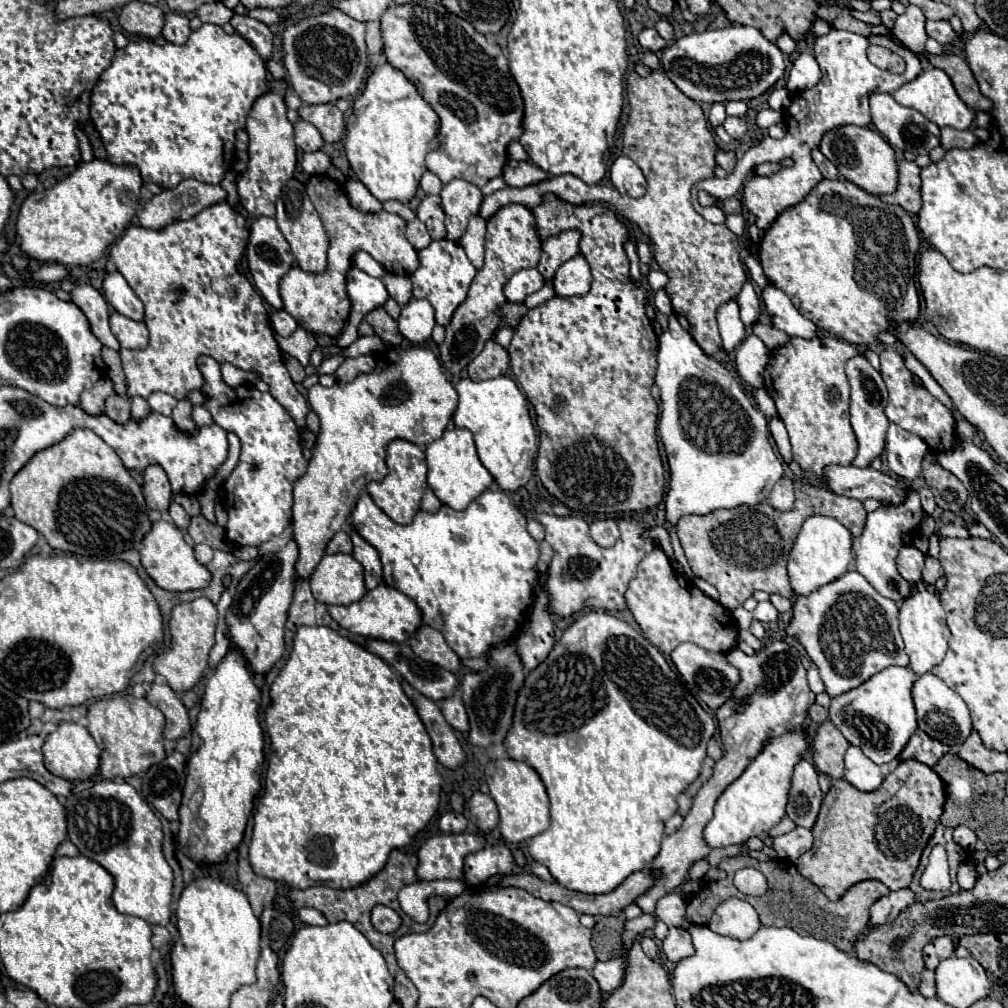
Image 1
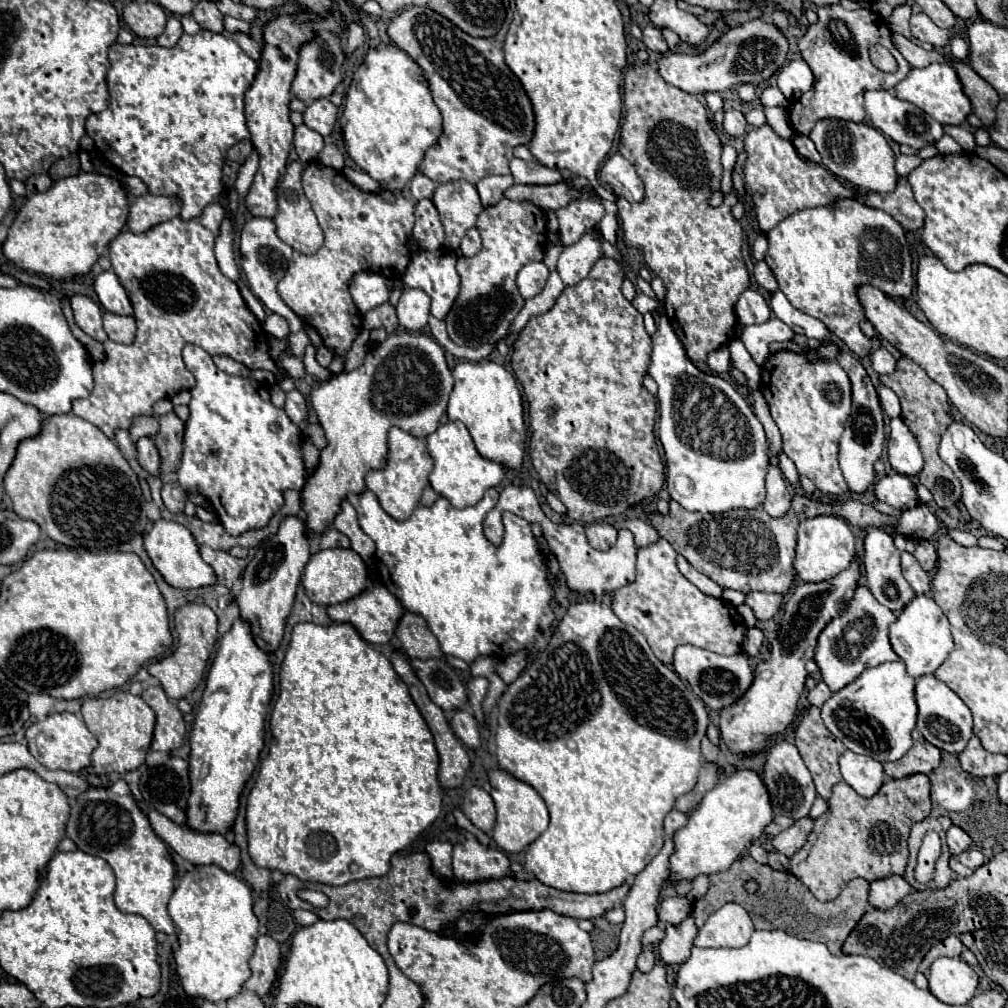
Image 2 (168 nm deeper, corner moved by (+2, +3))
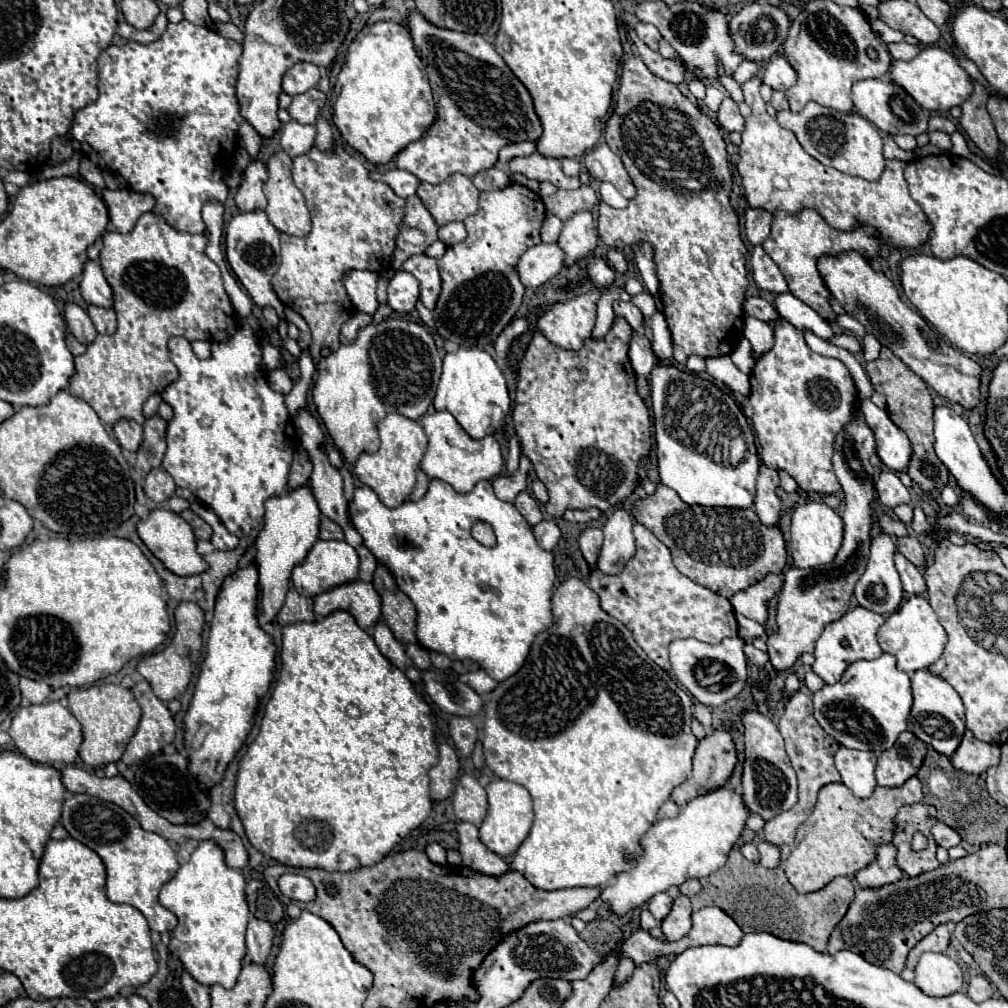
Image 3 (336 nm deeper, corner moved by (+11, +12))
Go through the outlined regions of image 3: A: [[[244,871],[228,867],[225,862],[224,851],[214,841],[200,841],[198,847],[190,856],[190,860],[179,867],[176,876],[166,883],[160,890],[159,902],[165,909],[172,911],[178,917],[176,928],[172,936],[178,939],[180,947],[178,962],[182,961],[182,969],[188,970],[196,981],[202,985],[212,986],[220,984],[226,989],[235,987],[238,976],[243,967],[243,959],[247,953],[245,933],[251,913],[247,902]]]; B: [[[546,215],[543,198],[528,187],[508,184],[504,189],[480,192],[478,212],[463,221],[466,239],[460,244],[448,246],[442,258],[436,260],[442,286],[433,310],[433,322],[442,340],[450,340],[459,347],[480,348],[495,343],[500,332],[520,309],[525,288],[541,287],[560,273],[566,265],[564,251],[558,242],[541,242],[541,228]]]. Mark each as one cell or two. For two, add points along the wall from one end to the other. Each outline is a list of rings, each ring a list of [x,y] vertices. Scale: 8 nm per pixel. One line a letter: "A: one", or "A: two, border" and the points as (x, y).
A: one
B: two, border (540, 242), (530, 246), (517, 261), (516, 270), (521, 283), (525, 287)

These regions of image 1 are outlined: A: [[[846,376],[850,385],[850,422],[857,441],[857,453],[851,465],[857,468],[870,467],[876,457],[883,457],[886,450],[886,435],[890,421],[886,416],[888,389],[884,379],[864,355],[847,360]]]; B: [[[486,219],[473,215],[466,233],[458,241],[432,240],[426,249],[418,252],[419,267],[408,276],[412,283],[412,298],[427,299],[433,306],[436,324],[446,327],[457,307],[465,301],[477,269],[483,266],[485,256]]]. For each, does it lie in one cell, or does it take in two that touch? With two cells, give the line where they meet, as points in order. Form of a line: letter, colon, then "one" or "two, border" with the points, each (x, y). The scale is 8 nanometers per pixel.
A: one
B: two, border (459, 242), (466, 257), (476, 269)

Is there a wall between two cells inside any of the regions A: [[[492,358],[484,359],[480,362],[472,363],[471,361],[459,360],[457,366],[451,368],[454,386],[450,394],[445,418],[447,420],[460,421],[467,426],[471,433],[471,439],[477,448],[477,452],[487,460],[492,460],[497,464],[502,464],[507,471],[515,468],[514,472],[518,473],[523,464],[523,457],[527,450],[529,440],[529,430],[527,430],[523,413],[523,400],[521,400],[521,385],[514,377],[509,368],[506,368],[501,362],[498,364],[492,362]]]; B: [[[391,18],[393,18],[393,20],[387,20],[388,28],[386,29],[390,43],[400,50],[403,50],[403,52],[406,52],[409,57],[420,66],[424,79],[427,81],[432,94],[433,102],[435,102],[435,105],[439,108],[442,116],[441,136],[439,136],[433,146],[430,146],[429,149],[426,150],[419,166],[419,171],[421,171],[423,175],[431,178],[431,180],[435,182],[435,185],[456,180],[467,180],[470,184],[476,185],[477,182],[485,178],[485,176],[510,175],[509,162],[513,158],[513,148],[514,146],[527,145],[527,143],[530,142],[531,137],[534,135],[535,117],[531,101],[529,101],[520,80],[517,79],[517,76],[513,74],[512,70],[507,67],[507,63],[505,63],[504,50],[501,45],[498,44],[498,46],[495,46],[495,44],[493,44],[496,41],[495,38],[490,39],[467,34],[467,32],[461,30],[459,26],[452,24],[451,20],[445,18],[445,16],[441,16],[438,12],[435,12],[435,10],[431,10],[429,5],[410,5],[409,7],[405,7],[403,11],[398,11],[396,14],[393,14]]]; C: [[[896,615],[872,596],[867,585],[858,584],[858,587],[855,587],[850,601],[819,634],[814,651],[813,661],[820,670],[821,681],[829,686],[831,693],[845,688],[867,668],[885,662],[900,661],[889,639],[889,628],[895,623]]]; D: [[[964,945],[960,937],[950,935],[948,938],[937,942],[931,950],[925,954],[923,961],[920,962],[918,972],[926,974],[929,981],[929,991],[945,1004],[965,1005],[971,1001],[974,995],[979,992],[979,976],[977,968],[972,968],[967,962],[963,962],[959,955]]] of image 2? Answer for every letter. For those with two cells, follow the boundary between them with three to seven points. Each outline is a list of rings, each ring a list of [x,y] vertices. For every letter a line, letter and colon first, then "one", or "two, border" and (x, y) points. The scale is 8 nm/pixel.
A: one
B: one
C: one
D: two, border (958, 957), (939, 956), (930, 965), (927, 975)

